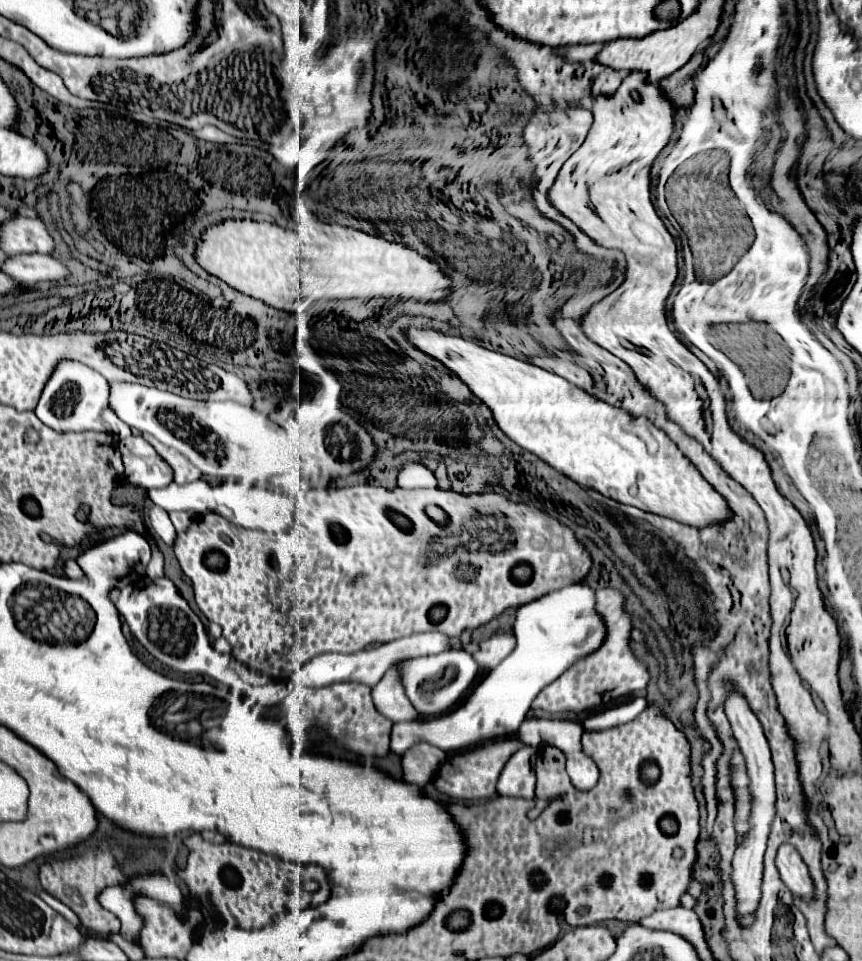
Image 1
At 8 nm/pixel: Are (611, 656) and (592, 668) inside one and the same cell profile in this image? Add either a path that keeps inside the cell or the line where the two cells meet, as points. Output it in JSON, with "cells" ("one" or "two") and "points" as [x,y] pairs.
{"cells":"one","points":[[602,663]]}

